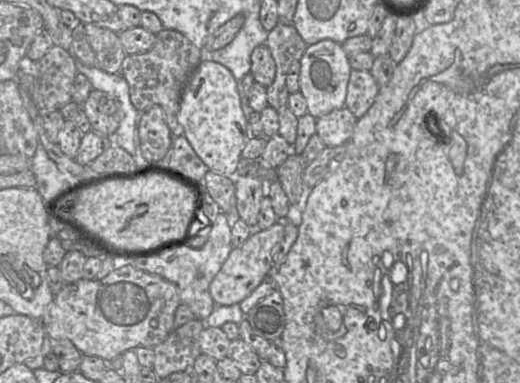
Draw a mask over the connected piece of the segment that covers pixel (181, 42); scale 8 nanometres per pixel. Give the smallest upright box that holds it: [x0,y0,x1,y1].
[119,29,203,137]

